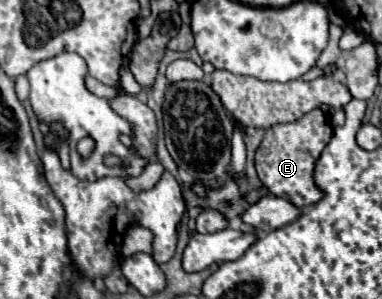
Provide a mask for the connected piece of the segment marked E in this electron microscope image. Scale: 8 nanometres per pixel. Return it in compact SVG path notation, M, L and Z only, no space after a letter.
M320 109L306 113L302 119L294 123L274 125L266 129L254 159L258 179L274 197L288 197L288 201L298 209L318 203L322 193L316 189L312 173L314 173L314 163L320 157L326 143L330 141L330 137L332 137L332 127Z

